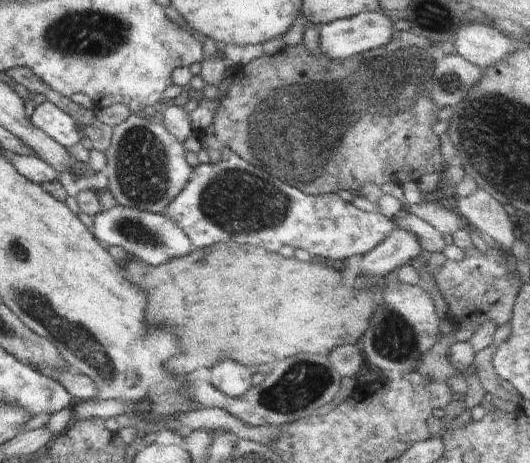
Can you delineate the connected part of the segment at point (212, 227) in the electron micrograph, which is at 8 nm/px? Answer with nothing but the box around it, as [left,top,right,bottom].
[164,149,396,261]

